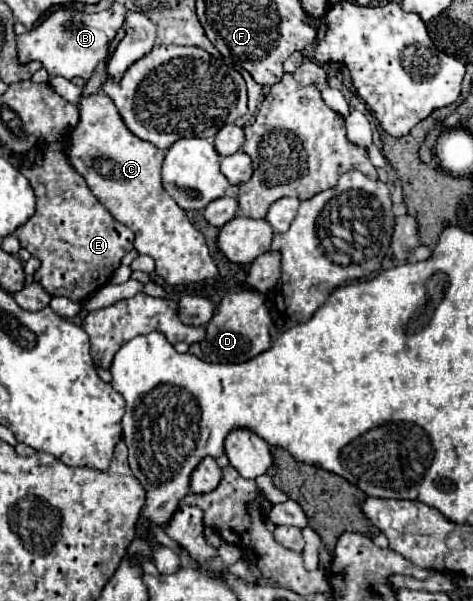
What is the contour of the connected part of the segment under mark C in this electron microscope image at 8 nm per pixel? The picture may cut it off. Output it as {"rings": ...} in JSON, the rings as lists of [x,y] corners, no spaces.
{"rings":[[[91,95],[81,99],[79,103],[79,123],[67,133],[67,159],[71,167],[87,181],[87,187],[93,195],[109,209],[109,213],[123,225],[127,225],[135,233],[133,249],[139,255],[149,255],[155,259],[155,271],[169,285],[187,285],[195,281],[203,281],[217,275],[217,265],[209,255],[205,237],[191,225],[187,213],[165,193],[161,187],[161,163],[165,153],[153,147],[147,141],[135,137],[123,123],[117,113],[117,107],[107,95]]]}

